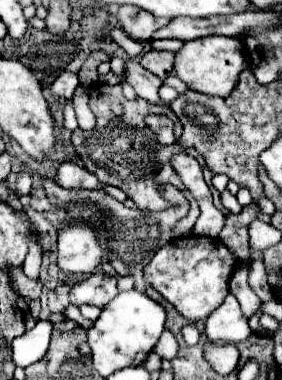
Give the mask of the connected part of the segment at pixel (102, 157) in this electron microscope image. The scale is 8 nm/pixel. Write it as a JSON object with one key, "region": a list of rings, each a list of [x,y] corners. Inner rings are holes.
{"region":[[[95,83],[89,87],[89,107],[97,117],[95,129],[91,129],[91,131],[75,129],[73,137],[71,137],[73,147],[79,153],[79,159],[83,161],[83,167],[87,171],[97,175],[97,179],[101,183],[123,189],[135,201],[135,205],[139,209],[147,209],[147,211],[165,209],[165,199],[163,199],[159,187],[163,187],[167,183],[181,189],[183,193],[187,193],[179,175],[175,175],[175,171],[171,167],[171,157],[177,153],[183,153],[183,149],[179,149],[177,143],[161,145],[155,139],[155,133],[145,125],[147,115],[153,115],[153,113],[167,115],[171,121],[175,121],[175,135],[179,137],[181,123],[167,105],[153,105],[141,97],[136,97],[134,100],[125,99],[120,83],[113,87],[107,83]],[[113,103],[123,105],[123,115],[115,115],[111,111]]]}

